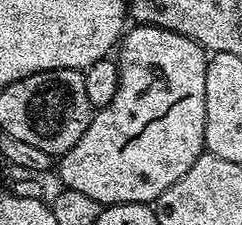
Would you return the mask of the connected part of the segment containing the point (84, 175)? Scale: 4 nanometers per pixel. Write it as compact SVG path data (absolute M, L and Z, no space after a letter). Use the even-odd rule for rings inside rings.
M134 25L123 34L116 51L120 81L116 97L91 118L84 137L57 160L56 172L67 191L84 193L103 205L153 204L204 154L204 77L208 52L196 41L168 29Z

